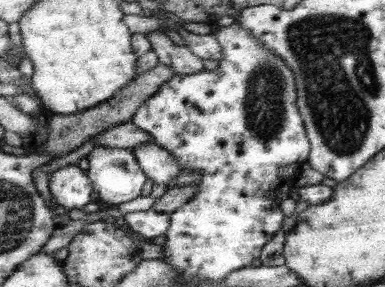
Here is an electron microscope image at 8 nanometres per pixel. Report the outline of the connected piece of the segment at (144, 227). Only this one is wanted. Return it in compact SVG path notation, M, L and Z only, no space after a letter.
M153 209L124 213L123 219L127 222L130 230L142 235L146 239L155 239L166 235L170 224L169 214Z

